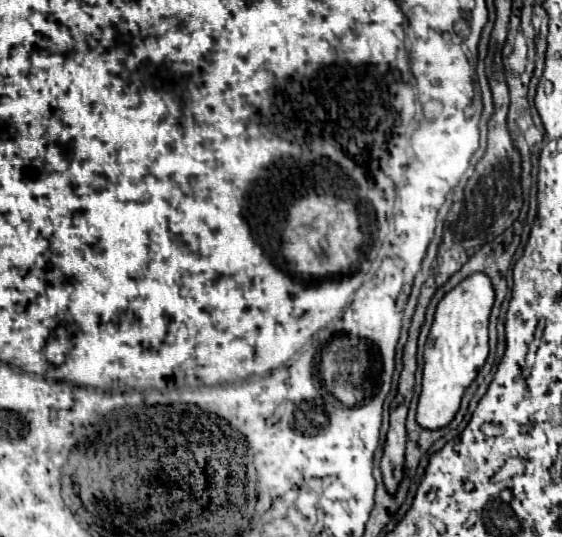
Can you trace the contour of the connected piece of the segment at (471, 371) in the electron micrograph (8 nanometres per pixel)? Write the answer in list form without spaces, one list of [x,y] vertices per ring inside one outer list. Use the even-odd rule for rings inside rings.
[[[482,273],[466,277],[458,289],[446,293],[438,303],[430,339],[424,349],[424,377],[416,413],[420,427],[440,429],[454,419],[462,393],[476,379],[488,357],[488,317],[492,305],[494,285],[490,285],[490,277],[482,277]]]

